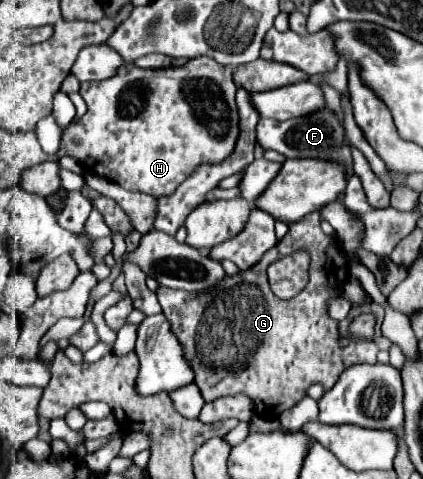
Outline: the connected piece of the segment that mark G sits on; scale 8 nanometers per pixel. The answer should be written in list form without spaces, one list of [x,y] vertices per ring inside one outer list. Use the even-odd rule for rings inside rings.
[[[319,210],[307,214],[299,224],[289,226],[285,238],[277,242],[277,246],[273,246],[259,264],[245,270],[243,276],[225,276],[225,280],[207,294],[183,296],[183,292],[167,286],[157,288],[163,314],[193,364],[195,380],[205,400],[245,392],[255,402],[259,416],[277,418],[283,410],[295,406],[307,394],[305,390],[311,384],[321,384],[327,390],[337,384],[339,374],[345,368],[377,362],[379,348],[375,342],[350,341],[349,345],[339,346],[337,320],[329,318],[327,300],[335,298],[343,284],[343,264],[347,280],[349,260],[337,240],[323,234],[319,224]],[[299,248],[305,248],[311,254],[313,268],[309,272],[309,282],[297,296],[281,300],[269,288],[267,266]],[[205,324],[207,338],[201,338]]]

